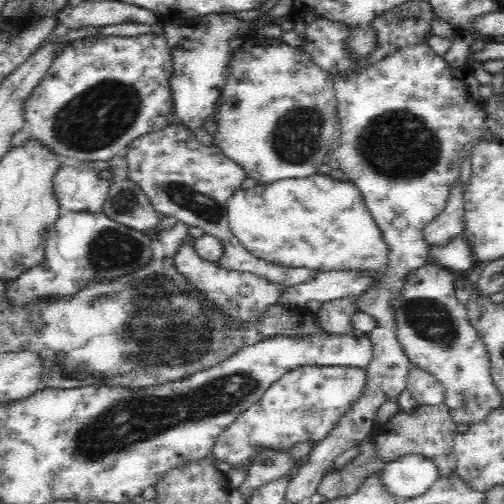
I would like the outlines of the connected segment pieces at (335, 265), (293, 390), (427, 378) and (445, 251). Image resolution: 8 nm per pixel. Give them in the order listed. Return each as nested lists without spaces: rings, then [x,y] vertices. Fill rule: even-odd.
[[[316,173],[312,176],[302,177],[301,179],[284,179],[276,182],[262,185],[257,184],[249,189],[240,189],[234,191],[227,200],[227,217],[229,220],[230,232],[238,239],[238,242],[256,258],[267,260],[268,262],[279,264],[288,268],[309,268],[314,272],[332,272],[334,270],[352,270],[354,272],[365,272],[373,278],[371,286],[380,284],[382,276],[386,274],[386,266],[388,266],[388,254],[390,254],[390,247],[384,240],[384,235],[380,231],[380,227],[376,224],[376,219],[368,210],[362,191],[352,183],[352,181],[342,181],[331,177],[329,174]]]
[[[311,365],[295,369],[287,373],[281,380],[270,385],[264,397],[253,406],[250,406],[234,424],[230,424],[224,432],[216,439],[211,453],[220,462],[228,466],[248,466],[249,460],[262,449],[274,449],[288,451],[296,443],[302,441],[314,441],[315,443],[324,440],[326,436],[336,428],[347,415],[347,413],[359,404],[365,394],[366,381],[368,381],[367,368],[354,367],[324,367]]]
[[[416,365],[408,372],[405,389],[419,407],[438,406],[445,402],[445,390],[440,381]]]
[[[465,234],[456,236],[454,240],[443,246],[431,245],[430,256],[436,258],[435,263],[451,271],[466,270],[477,263]]]

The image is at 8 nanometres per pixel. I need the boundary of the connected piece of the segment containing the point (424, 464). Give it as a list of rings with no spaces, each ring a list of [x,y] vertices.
[[[408,454],[387,462],[374,476],[398,500],[424,494],[439,480],[436,466],[431,460],[417,454]]]

